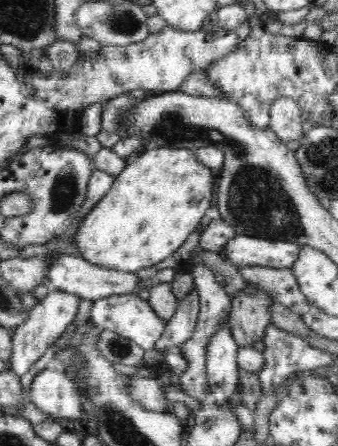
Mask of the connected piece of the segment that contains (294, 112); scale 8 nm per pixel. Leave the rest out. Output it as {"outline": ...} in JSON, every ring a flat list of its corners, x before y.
{"outline":[[285,96,278,97,270,109,269,127,281,141,301,143,305,137,301,127,301,115,301,108,295,100]]}

